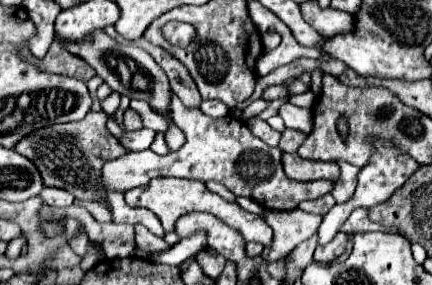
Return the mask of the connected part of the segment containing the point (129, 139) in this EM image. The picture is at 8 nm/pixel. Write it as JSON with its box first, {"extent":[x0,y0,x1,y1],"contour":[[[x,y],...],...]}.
{"extent":[109,125,155,151],"contour":[[[111,125],[109,131],[123,141],[123,145],[129,149],[129,151],[143,151],[143,149],[149,149],[149,145],[153,143],[155,139],[155,131],[151,129],[139,129],[137,133],[133,131],[127,131],[127,133],[121,133],[121,129],[117,125]]]}

